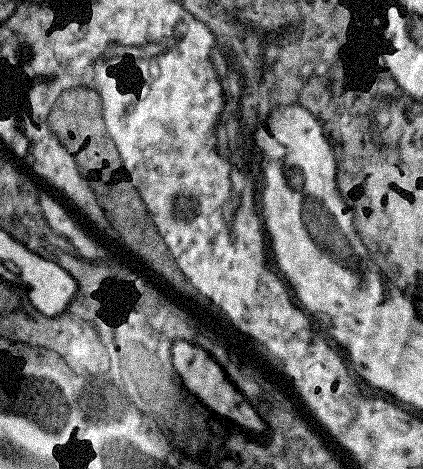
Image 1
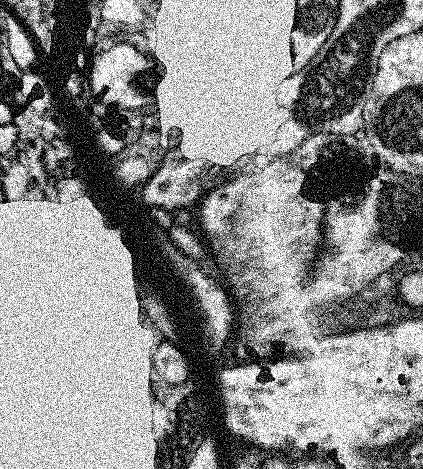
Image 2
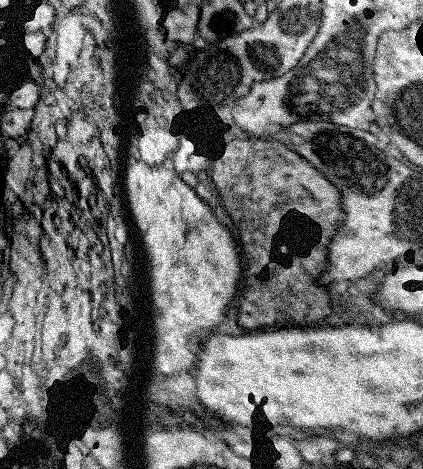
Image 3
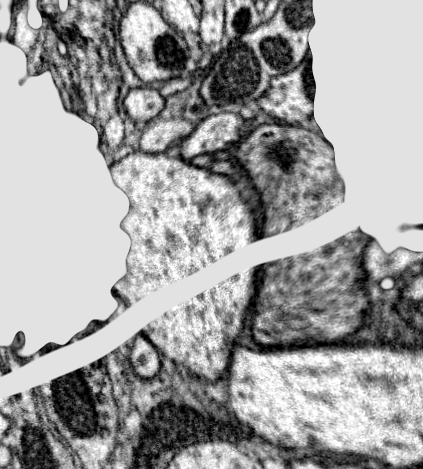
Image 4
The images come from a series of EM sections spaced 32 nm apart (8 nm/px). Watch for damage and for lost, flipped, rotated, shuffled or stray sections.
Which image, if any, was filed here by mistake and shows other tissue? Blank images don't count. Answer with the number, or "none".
1

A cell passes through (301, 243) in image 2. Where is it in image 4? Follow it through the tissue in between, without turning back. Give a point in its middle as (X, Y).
(313, 183)

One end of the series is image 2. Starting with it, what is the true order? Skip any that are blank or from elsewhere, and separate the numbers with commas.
2, 3, 4

